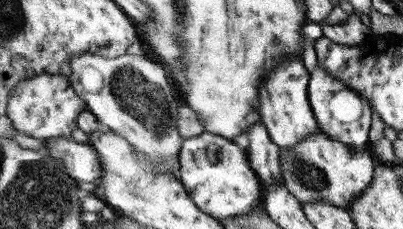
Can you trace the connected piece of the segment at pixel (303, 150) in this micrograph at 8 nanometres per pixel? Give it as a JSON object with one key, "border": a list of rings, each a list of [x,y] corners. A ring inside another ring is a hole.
{"border":[[[322,131],[308,134],[298,144],[281,147],[280,157],[284,167],[283,184],[302,205],[324,200],[347,209],[375,179],[374,161],[369,152],[356,152],[356,149],[332,140]]]}

